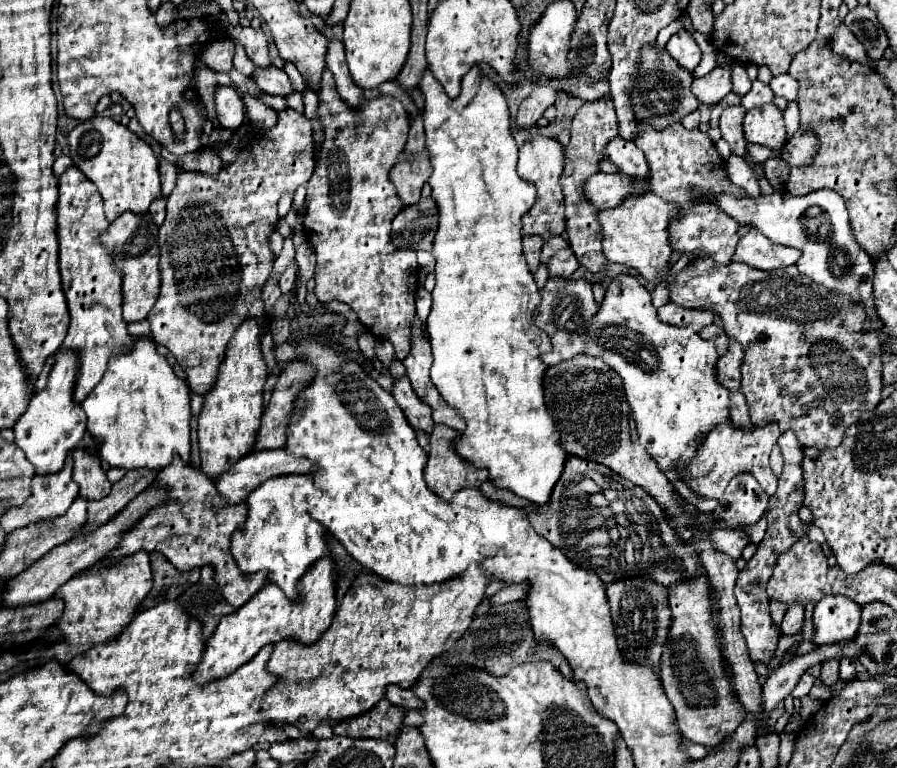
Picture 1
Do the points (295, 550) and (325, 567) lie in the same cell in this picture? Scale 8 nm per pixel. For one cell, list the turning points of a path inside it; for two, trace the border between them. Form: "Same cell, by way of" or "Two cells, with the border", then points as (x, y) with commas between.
Two cells, with the border (268, 580), (275, 581), (287, 597), (296, 598), (298, 594), (296, 584), (307, 572), (307, 569), (315, 561), (321, 559), (321, 557), (331, 555)

